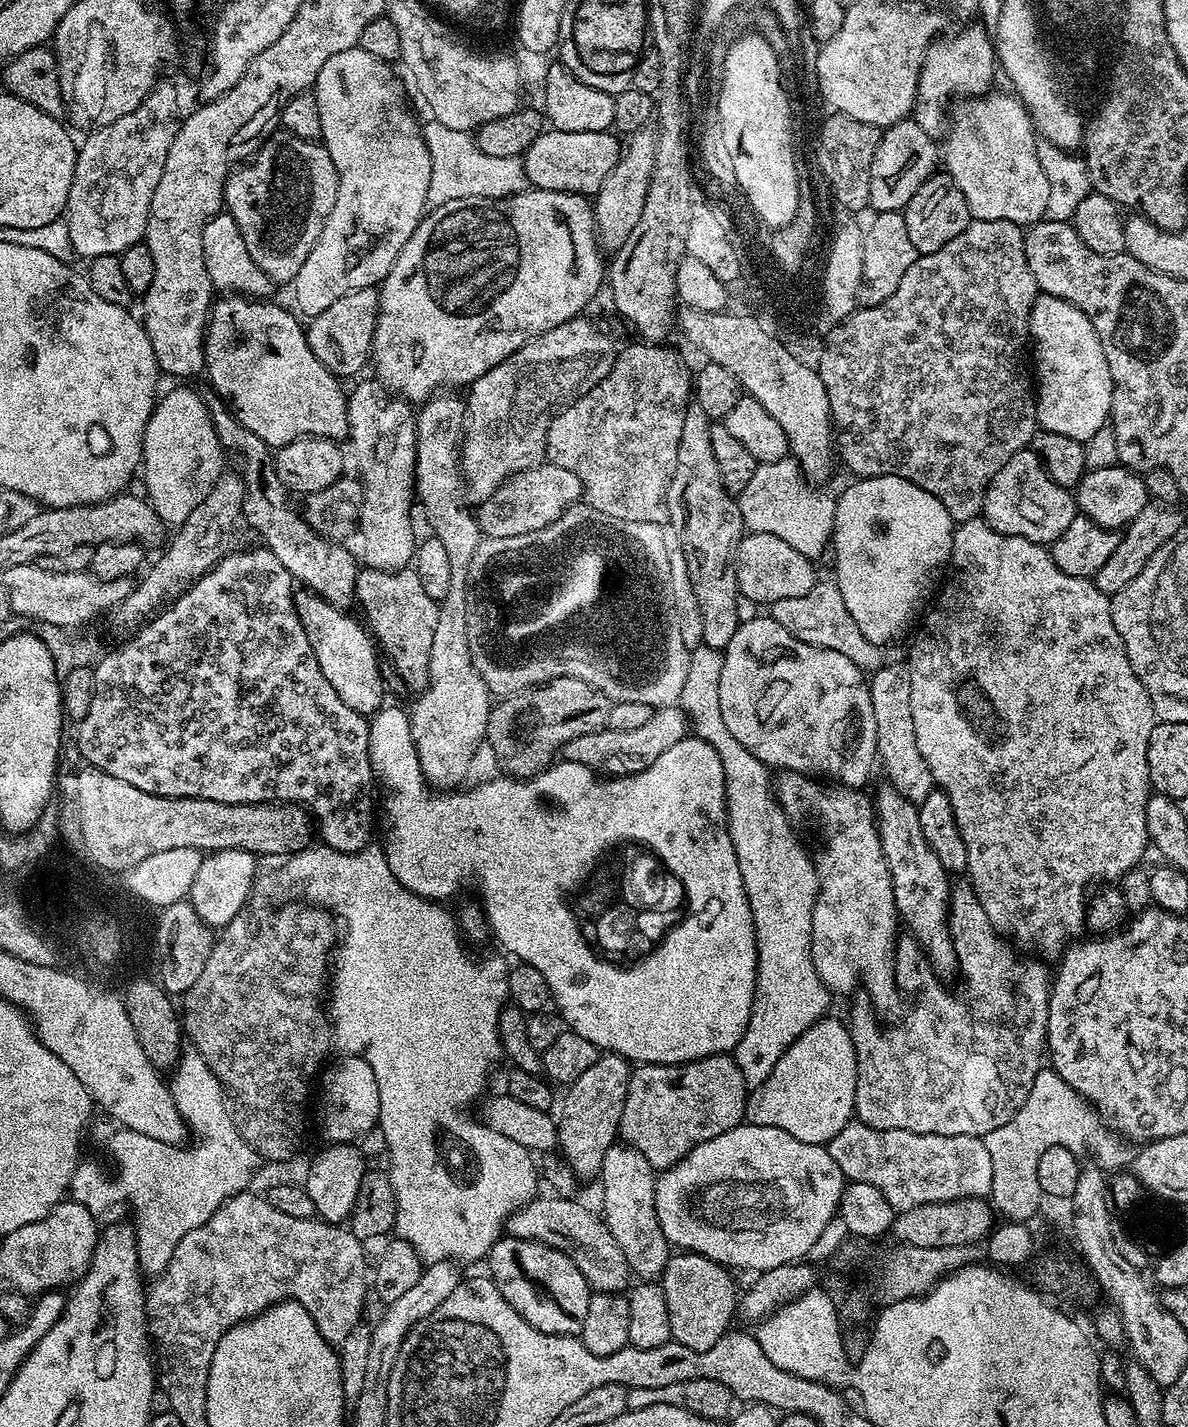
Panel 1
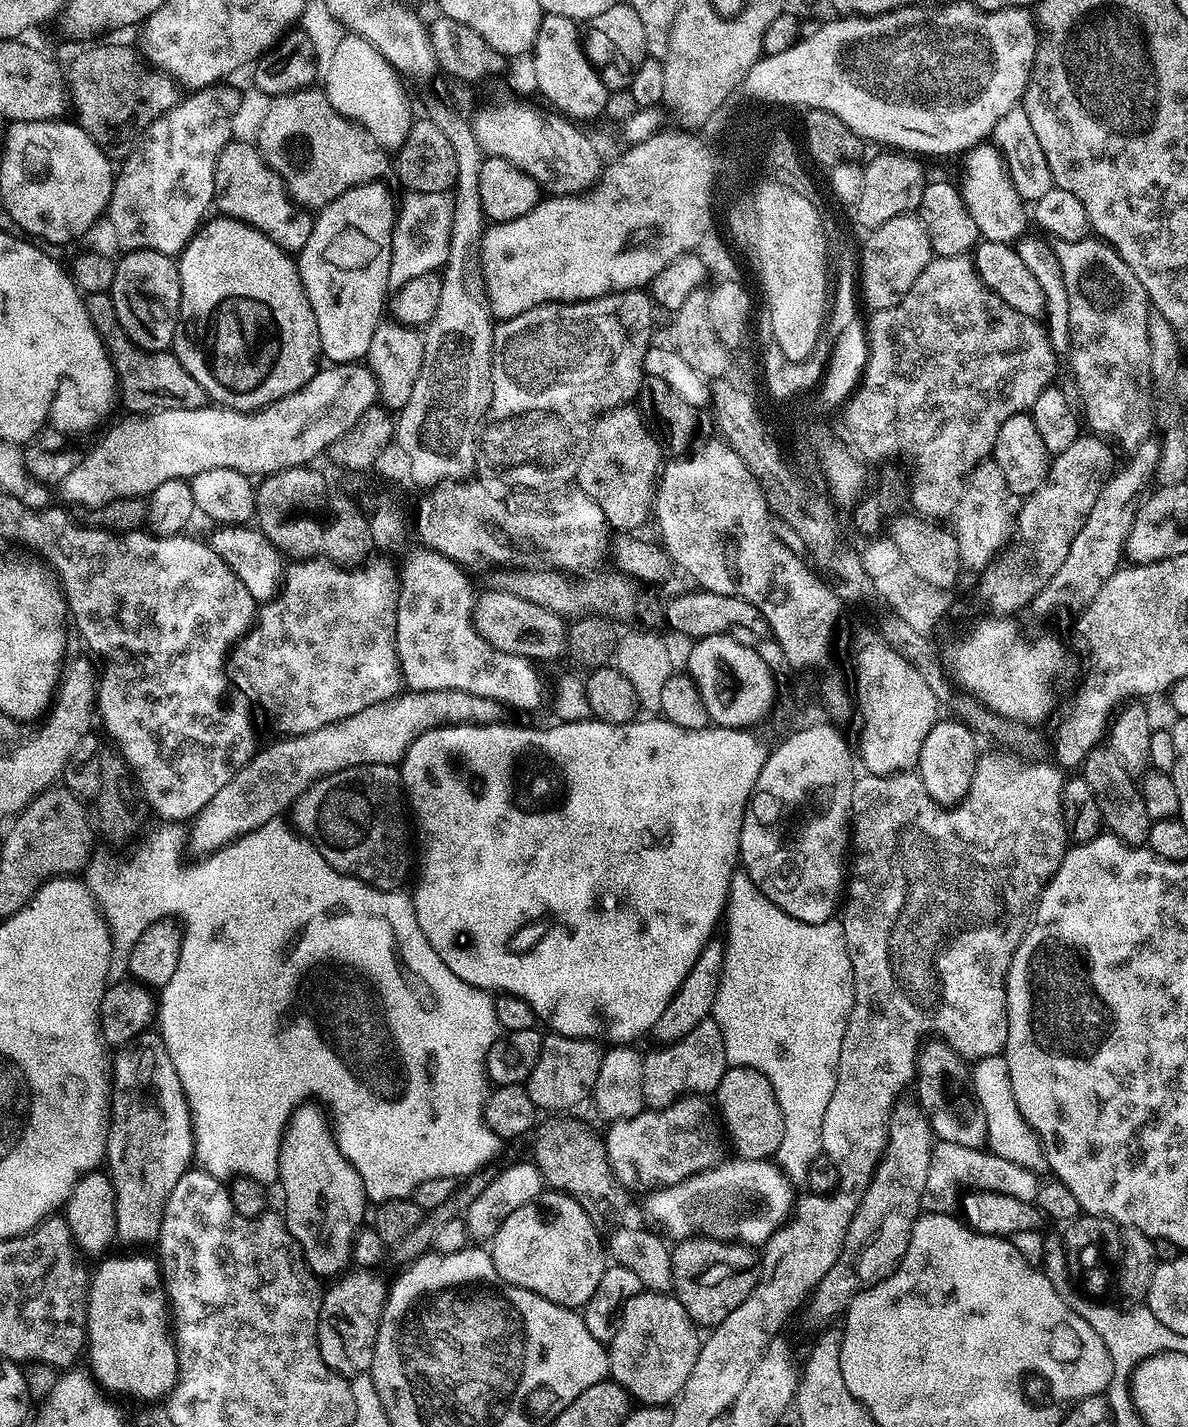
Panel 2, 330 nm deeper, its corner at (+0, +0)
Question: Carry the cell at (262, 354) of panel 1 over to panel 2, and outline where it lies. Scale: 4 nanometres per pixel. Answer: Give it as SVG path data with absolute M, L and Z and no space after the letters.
M217 215L215 219L209 219L196 231L192 241L184 247L183 252L178 257L180 266L180 327L176 329L172 348L178 362L182 362L182 366L190 374L190 378L194 378L194 382L198 382L198 386L202 386L209 401L226 408L237 408L240 412L254 412L257 408L264 408L275 400L280 400L286 394L294 394L294 390L306 386L306 382L310 382L310 378L318 371L316 359L319 361L322 356L320 339L318 338L318 322L314 318L310 298L302 286L297 261L270 238L266 238L266 234L262 234L256 228L251 228L249 224L244 224L240 220L231 220L229 216Z

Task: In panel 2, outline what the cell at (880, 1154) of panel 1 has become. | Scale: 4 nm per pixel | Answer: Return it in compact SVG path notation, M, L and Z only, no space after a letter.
M939 1141L932 1150L932 1172L926 1178L926 1190L922 1201L929 1212L951 1213L957 1207L958 1184L965 1184L968 1190L992 1191L994 1194L1010 1195L1026 1204L1035 1201L1040 1192L1042 1180L1029 1168L1018 1166L1018 1162L1010 1162L1006 1158L998 1158L990 1150L956 1146L951 1142Z

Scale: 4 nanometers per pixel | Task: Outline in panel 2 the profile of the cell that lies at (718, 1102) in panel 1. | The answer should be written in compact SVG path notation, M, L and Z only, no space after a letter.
M711 1018L698 1022L698 1026L694 1026L686 1038L659 1050L661 1052L644 1056L642 1094L648 1108L664 1108L682 1096L715 1093L722 1076L730 1067L726 1046L722 1042L722 1030L718 1030L718 1022Z

